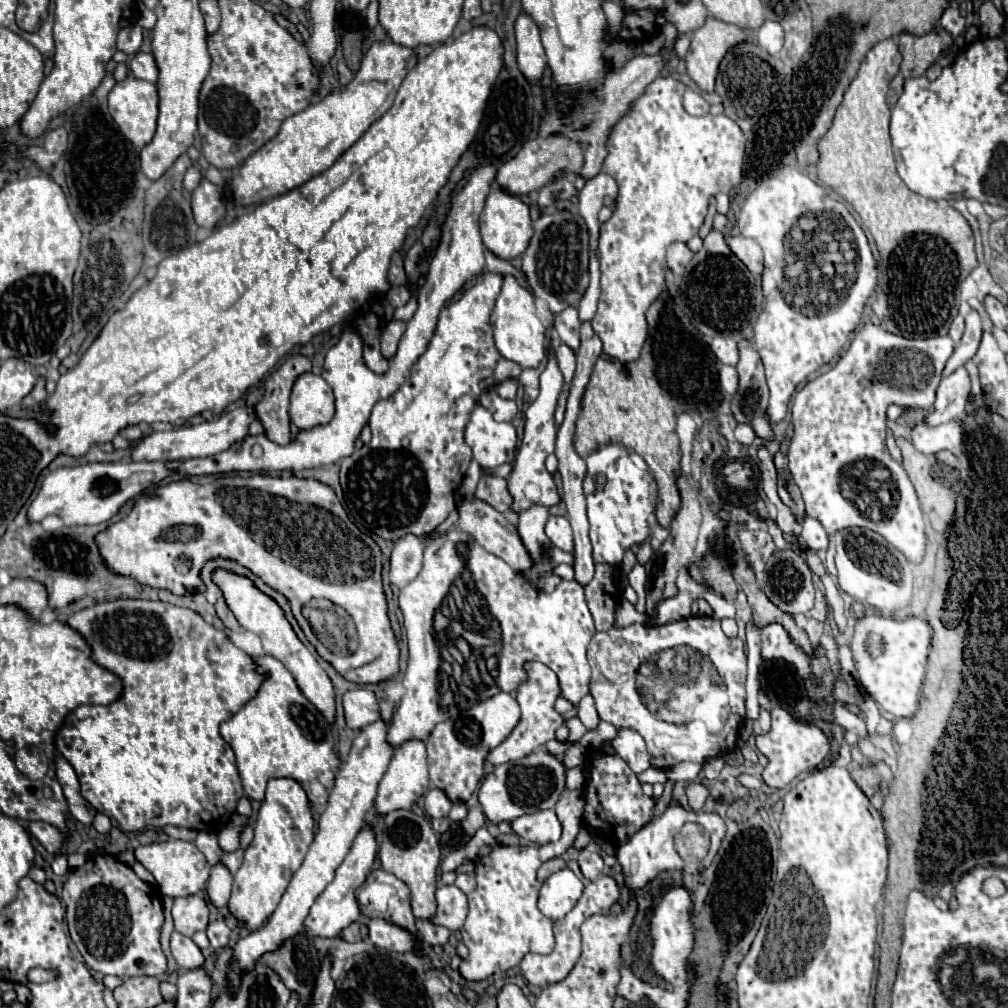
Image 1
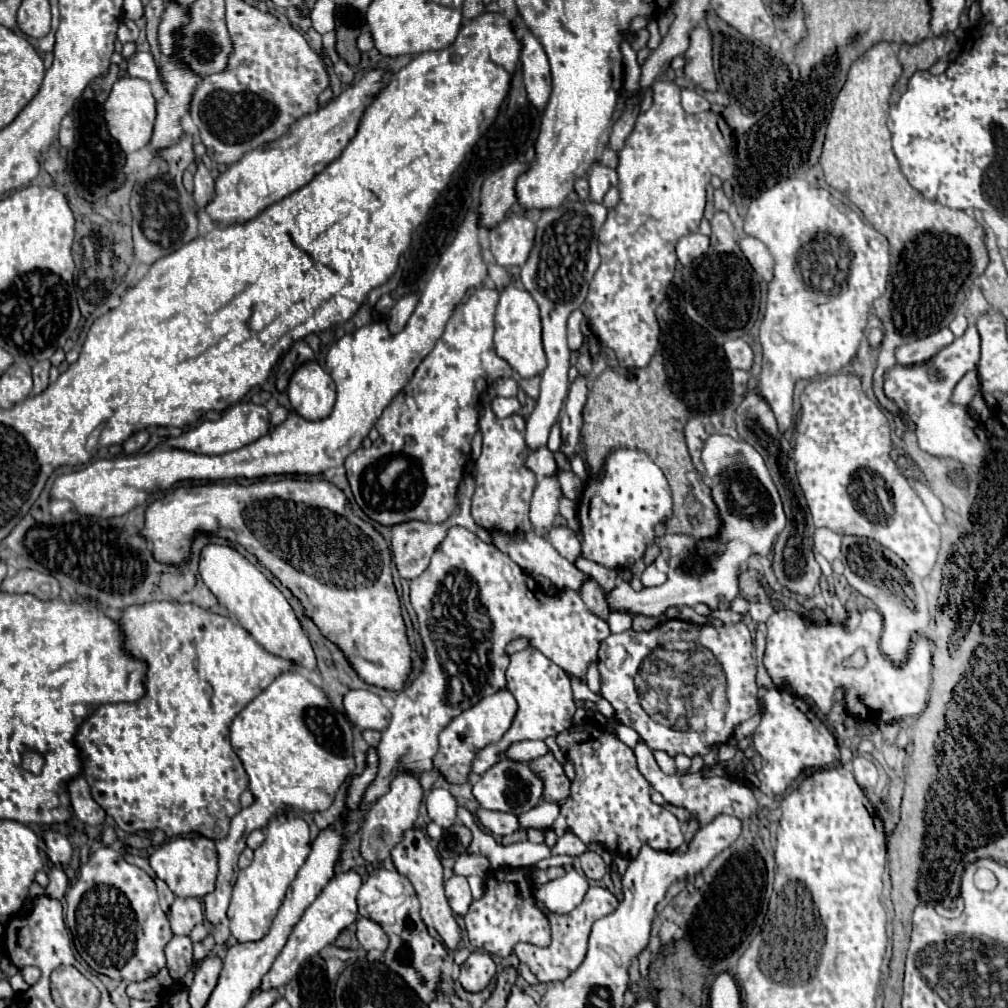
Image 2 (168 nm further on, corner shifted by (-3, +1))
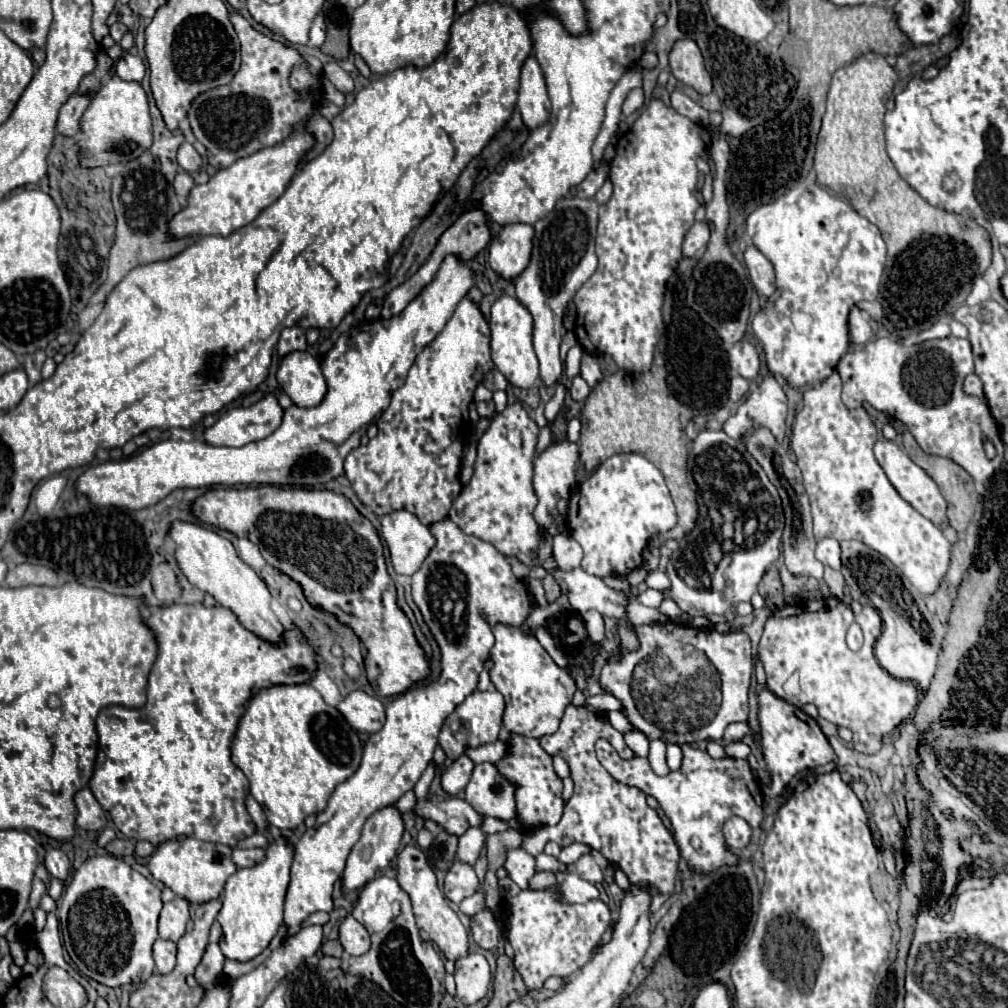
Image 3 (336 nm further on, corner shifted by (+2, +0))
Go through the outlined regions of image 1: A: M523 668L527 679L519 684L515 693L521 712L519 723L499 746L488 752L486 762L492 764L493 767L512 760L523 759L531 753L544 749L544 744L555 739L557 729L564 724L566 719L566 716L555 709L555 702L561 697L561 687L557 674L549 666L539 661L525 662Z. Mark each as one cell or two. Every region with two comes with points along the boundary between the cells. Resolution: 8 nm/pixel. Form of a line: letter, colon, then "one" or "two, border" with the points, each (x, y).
A: one

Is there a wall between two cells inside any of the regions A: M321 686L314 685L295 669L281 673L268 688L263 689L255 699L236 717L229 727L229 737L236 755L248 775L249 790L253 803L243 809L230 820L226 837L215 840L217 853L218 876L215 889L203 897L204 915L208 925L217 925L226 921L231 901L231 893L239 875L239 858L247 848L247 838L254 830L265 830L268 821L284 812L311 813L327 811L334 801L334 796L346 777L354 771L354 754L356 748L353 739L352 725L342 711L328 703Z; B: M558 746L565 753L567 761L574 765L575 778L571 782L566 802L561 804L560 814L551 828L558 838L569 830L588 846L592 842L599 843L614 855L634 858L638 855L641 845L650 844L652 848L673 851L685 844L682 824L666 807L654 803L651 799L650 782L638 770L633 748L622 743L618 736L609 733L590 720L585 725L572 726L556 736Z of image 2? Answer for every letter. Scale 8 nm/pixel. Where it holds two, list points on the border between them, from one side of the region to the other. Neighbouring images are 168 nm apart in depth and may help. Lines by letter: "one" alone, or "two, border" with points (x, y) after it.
A: one
B: one

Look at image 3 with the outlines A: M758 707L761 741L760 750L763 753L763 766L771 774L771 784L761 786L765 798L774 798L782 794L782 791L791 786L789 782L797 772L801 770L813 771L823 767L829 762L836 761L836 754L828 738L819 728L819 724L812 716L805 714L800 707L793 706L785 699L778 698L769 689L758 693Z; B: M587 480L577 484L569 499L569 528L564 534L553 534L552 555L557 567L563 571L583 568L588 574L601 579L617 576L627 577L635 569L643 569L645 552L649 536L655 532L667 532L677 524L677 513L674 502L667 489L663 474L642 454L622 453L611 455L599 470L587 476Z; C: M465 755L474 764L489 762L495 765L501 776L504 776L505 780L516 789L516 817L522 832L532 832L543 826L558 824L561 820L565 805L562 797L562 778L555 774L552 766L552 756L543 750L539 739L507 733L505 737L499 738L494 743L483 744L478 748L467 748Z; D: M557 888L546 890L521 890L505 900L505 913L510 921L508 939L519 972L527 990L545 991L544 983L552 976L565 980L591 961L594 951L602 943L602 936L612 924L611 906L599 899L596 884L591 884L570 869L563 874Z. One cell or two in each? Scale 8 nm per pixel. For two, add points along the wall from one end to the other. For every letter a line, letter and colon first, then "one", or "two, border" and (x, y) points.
A: one
B: two, border (565, 531), (576, 541), (582, 550), (583, 555), (580, 566)
C: two, border (505, 737), (507, 745), (505, 752), (493, 764)
D: two, border (557, 888), (560, 896), (569, 903), (582, 903), (590, 899), (598, 899)

